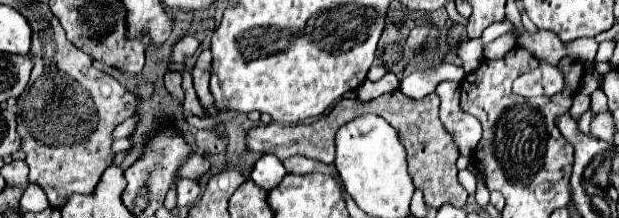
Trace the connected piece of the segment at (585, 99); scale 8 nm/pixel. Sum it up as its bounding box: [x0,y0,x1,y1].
[570,94,590,120]

